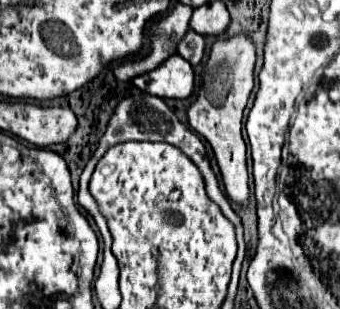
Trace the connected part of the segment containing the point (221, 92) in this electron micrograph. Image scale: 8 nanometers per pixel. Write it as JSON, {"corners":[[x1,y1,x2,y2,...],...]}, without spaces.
{"corners":[[240,33,230,39,217,39,200,73,202,83,198,97,186,109,190,127,210,143,216,155,226,195,240,207,246,207,250,199,248,171,246,171,246,143,242,139,240,127,242,127,244,107,254,89,254,65,256,65,256,45,248,33]]}

